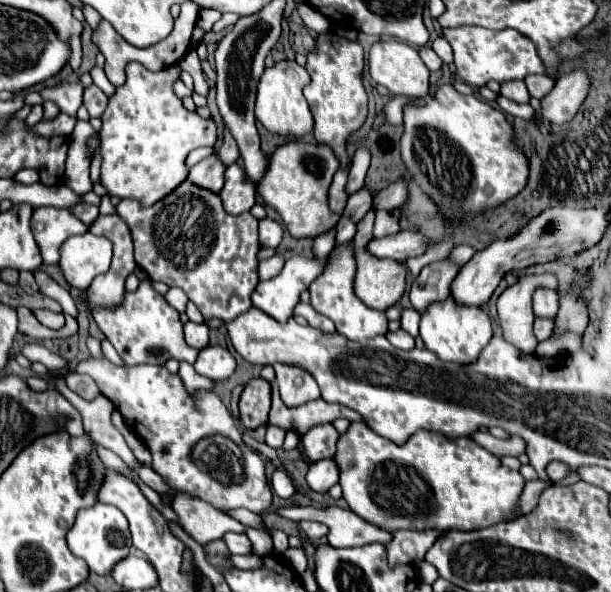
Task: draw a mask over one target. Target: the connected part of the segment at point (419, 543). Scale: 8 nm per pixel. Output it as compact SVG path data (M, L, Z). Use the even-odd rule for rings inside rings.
M399 529L391 531L391 541L385 543L385 553L389 565L407 565L421 561L427 553L427 549L437 541L437 537L443 535L439 529L423 529L423 531L411 531L411 529Z

